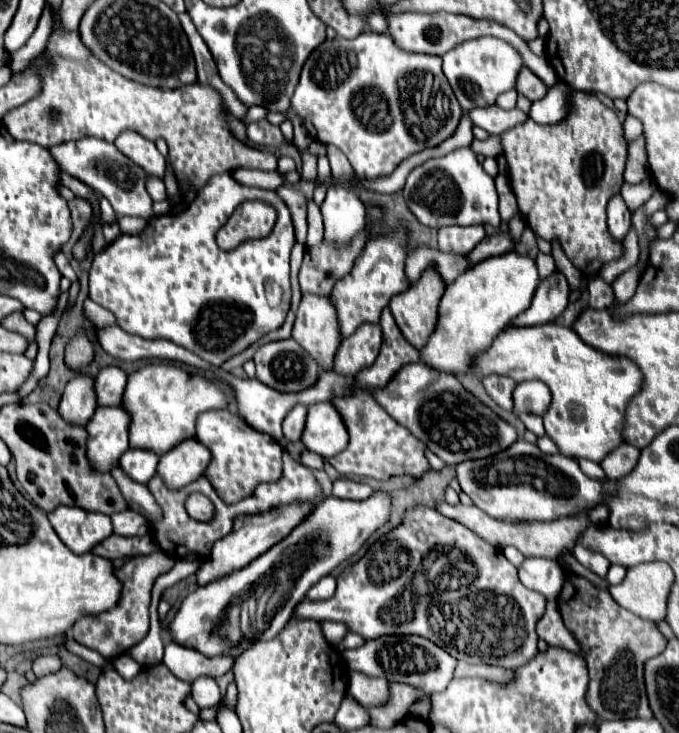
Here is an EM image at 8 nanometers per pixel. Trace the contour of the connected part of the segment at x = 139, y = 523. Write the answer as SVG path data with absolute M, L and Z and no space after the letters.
M126 509L122 513L114 513L112 523L114 523L114 533L122 535L122 537L142 537L148 533L146 519L130 509Z

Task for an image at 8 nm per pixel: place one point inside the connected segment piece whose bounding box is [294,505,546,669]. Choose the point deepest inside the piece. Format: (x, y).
(428, 561)

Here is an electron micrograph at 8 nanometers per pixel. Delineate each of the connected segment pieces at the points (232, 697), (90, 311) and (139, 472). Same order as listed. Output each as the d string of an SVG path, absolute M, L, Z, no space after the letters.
M234 682L230 683L226 689L226 695L222 697L222 701L220 701L220 705L226 705L226 707L230 707L230 709L234 709L237 703L237 687Z
M86 299L86 303L84 303L84 313L92 321L94 327L108 327L108 325L116 323L116 319L114 319L114 315L110 311L106 311L104 307L98 307L90 299Z
M128 449L122 457L120 457L120 465L126 471L126 475L130 475L132 479L136 479L138 483L148 483L154 473L156 473L156 465L158 465L158 455L152 451L144 451L144 449Z

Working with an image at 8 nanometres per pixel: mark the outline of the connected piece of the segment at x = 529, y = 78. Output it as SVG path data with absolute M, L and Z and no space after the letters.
M522 67L520 73L518 73L518 79L516 79L516 87L514 87L518 93L522 93L524 97L528 97L530 101L538 101L546 95L546 85L532 73L528 71L528 67Z

